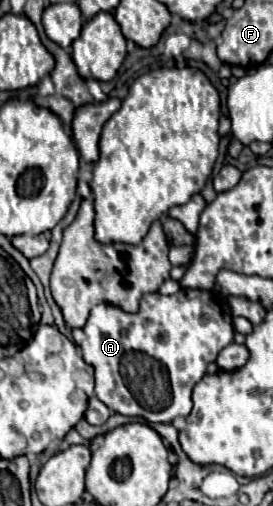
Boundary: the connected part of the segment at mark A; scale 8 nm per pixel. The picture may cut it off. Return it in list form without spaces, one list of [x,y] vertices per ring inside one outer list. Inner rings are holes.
[[[179,290],[173,296],[145,294],[139,312],[127,314],[117,306],[97,304],[83,328],[85,340],[81,344],[83,358],[95,368],[95,394],[115,414],[139,418],[147,424],[169,424],[177,416],[187,416],[193,402],[189,398],[193,386],[205,376],[207,366],[215,362],[217,354],[233,342],[235,330],[231,322],[227,298],[213,290]]]

